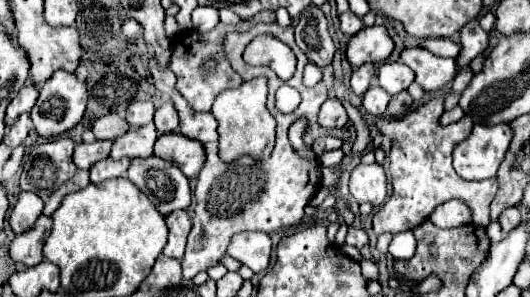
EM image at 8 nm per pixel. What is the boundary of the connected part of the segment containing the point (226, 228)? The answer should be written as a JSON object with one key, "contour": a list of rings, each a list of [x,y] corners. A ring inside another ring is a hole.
{"contour":[[[259,22],[253,28],[249,28],[247,32],[227,32],[223,38],[223,50],[225,56],[231,64],[231,68],[241,76],[241,78],[255,78],[255,76],[267,76],[269,78],[269,100],[267,100],[267,108],[269,112],[275,116],[277,120],[277,144],[271,152],[271,156],[267,160],[255,160],[253,156],[239,156],[237,160],[223,162],[219,158],[219,146],[217,142],[209,142],[205,144],[205,166],[201,168],[201,174],[197,178],[197,186],[195,186],[195,216],[193,216],[193,228],[189,232],[187,238],[187,250],[185,256],[181,260],[183,264],[183,276],[185,278],[195,278],[199,272],[205,272],[213,266],[217,266],[221,262],[221,258],[227,254],[227,246],[231,242],[231,238],[237,232],[245,232],[245,230],[261,230],[261,232],[275,232],[279,228],[287,228],[287,226],[295,226],[301,222],[303,218],[303,208],[309,204],[311,196],[317,192],[317,182],[321,188],[321,170],[319,170],[319,162],[311,160],[311,158],[301,158],[297,154],[297,150],[291,146],[289,138],[287,138],[287,130],[289,126],[299,118],[305,116],[308,120],[308,127],[303,136],[305,146],[313,146],[313,142],[319,136],[335,136],[339,140],[349,140],[351,132],[347,128],[323,128],[317,122],[317,114],[321,104],[327,100],[327,88],[323,82],[319,82],[313,88],[307,88],[303,84],[303,66],[309,62],[307,56],[297,48],[295,40],[293,40],[293,24],[283,28],[277,22]],[[257,34],[273,34],[277,36],[281,42],[285,42],[297,56],[297,72],[291,80],[283,82],[271,68],[259,68],[259,66],[247,66],[241,58],[245,46],[255,38]],[[281,84],[289,84],[293,88],[299,90],[301,94],[301,104],[297,106],[297,110],[293,110],[291,114],[283,114],[281,110],[277,110],[275,106],[275,94],[277,88]]]}

